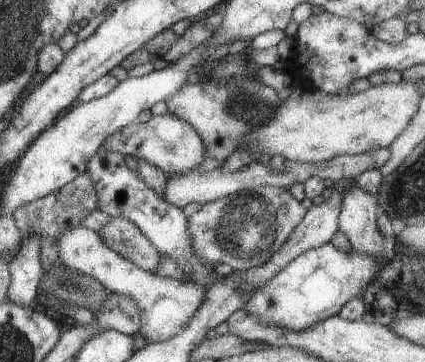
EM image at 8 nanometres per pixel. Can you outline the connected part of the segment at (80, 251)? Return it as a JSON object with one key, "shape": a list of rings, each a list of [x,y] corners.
{"shape":[[[78,227],[66,231],[60,237],[60,253],[65,266],[98,279],[108,287],[110,293],[132,298],[140,317],[138,334],[146,339],[146,344],[160,343],[178,335],[188,325],[200,303],[206,299],[206,288],[190,281],[178,281],[174,277],[160,277],[136,267],[134,263],[112,251],[102,233],[91,228]]]}

